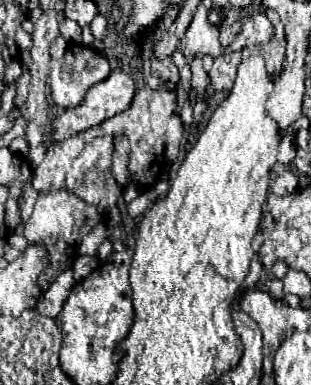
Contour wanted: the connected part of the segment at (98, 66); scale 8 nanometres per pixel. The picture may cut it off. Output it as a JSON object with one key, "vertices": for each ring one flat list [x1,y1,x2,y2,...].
{"vertices":[[74,44,64,58,50,62,50,96,56,106,74,108,82,102,86,90,108,76,108,60,90,46]]}

